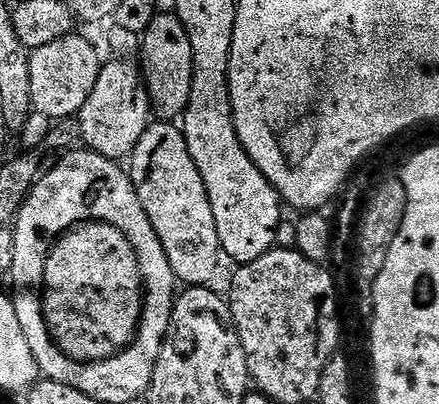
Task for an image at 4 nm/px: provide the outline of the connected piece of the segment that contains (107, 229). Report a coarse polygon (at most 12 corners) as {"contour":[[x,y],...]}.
{"contour":[[104,221],[45,258],[42,320],[58,352],[105,361],[135,342],[143,275]]}

